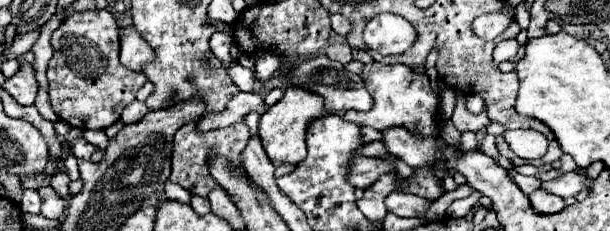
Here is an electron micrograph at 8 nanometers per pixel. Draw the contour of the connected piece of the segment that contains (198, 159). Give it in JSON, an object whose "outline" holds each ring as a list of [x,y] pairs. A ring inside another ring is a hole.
{"outline":[[[191,120],[187,124],[183,124],[177,132],[175,132],[175,140],[173,140],[173,170],[171,170],[171,182],[181,184],[189,194],[197,194],[207,198],[207,194],[215,188],[221,188],[215,181],[215,178],[209,174],[209,154],[215,152],[217,156],[223,156],[225,160],[229,160],[231,166],[235,166],[235,172],[239,174],[247,174],[243,164],[241,164],[241,152],[245,150],[251,134],[249,128],[245,124],[231,124],[227,128],[219,128],[219,130],[209,130],[209,132],[201,132],[197,128],[199,120]]]}

